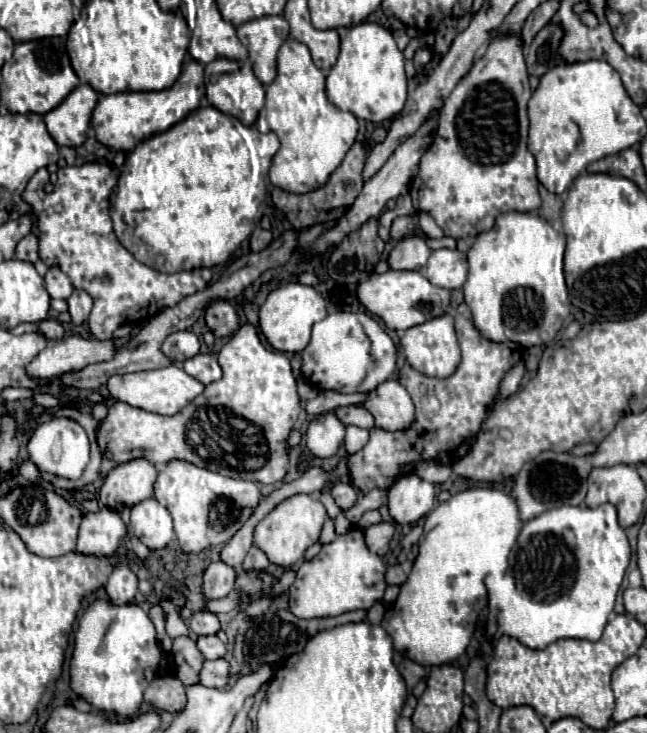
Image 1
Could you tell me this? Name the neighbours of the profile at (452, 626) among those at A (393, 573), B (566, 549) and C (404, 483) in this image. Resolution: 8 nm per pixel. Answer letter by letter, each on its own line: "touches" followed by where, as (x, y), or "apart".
A: touches (407, 575)
B: touches (503, 571)
C: touches (429, 511)

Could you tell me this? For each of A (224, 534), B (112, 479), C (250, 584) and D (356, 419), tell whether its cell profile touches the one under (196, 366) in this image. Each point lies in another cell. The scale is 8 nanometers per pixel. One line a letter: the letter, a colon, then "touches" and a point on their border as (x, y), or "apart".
A: apart
B: apart
C: apart
D: apart

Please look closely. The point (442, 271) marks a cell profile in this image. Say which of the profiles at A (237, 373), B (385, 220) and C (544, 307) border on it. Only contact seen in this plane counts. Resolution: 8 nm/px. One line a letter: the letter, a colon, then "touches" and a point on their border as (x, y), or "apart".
A: apart
B: apart
C: touches (467, 270)

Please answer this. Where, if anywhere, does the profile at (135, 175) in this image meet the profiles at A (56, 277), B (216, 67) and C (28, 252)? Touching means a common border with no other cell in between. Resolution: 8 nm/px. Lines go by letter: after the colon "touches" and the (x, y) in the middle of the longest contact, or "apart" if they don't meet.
A: apart
B: touches (228, 114)
C: apart

